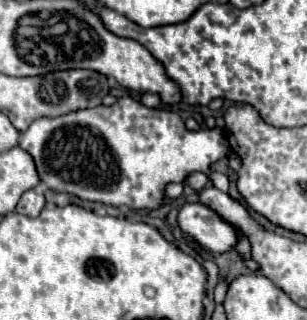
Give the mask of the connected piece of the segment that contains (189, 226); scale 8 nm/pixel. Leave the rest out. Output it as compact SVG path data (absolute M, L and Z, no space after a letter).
M187 202L179 210L177 224L183 232L193 236L201 246L205 246L211 252L221 254L235 248L233 228L213 210L199 202Z

